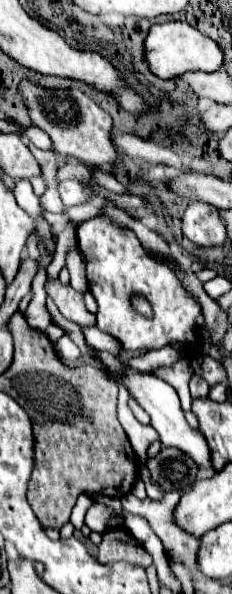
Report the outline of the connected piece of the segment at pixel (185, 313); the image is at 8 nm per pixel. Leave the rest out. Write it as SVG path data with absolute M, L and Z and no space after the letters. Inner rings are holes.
M91 218L91 220L77 224L77 244L79 244L79 250L83 252L83 258L85 258L85 264L87 264L89 292L93 294L97 308L99 308L97 310L97 328L115 336L125 350L141 350L141 348L159 350L163 346L181 342L181 344L187 346L187 350L191 354L195 354L195 346L197 346L197 340L199 340L199 336L197 336L197 316L201 314L201 304L193 298L193 294L177 280L177 276L161 260L157 260L155 256L145 252L143 246L139 246L137 238L133 238L129 234L129 230L121 230L105 218ZM135 294L147 298L147 302L153 310L151 318L139 314L133 308L131 298Z

